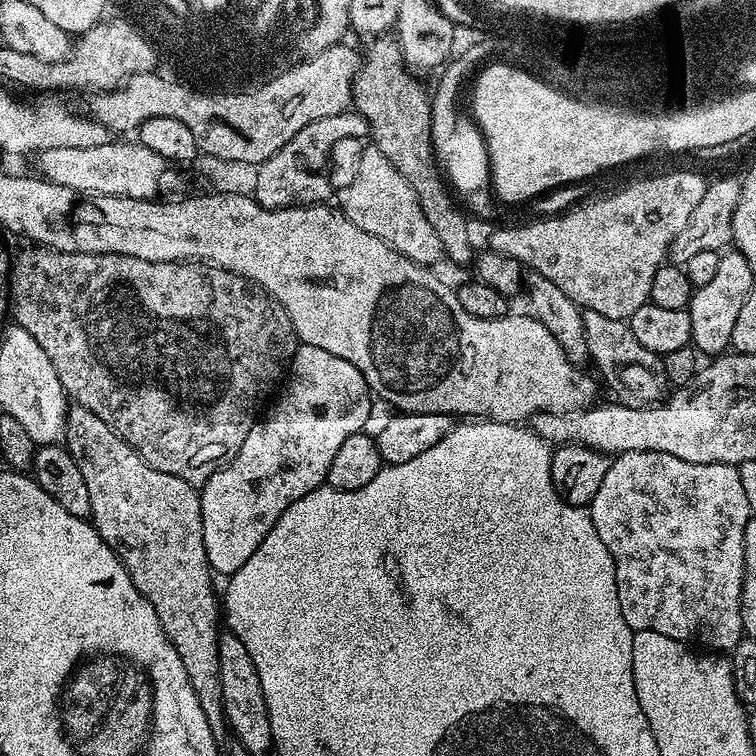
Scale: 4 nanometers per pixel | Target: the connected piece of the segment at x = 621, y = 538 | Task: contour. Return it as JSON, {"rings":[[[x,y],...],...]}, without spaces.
{"rings":[[[632,452],[617,455],[590,505],[594,530],[614,558],[622,618],[633,632],[654,630],[704,650],[731,650],[744,636],[740,595],[744,581],[746,522],[753,519],[735,464],[682,462],[674,454]]]}

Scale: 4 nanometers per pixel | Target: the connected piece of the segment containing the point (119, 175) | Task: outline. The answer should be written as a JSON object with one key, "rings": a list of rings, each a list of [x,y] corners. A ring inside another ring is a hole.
{"rings":[[[109,142],[102,146],[58,146],[46,148],[39,153],[39,175],[45,180],[58,186],[66,186],[77,194],[91,194],[94,196],[117,196],[118,198],[138,198],[139,200],[157,199],[172,183],[176,176],[172,173],[173,165],[162,154],[154,154],[145,144],[133,142],[133,144],[115,144]]]}

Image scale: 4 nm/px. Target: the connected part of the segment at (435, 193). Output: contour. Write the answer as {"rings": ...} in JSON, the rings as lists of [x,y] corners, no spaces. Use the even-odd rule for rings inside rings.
{"rings":[[[381,34],[369,44],[372,45],[365,52],[362,52],[360,70],[352,79],[352,104],[355,111],[358,116],[358,111],[360,111],[361,118],[368,123],[368,128],[372,131],[371,143],[378,150],[382,150],[382,154],[386,154],[386,158],[390,158],[390,162],[396,167],[398,174],[402,174],[402,178],[406,178],[406,182],[410,182],[430,226],[434,226],[434,230],[438,234],[441,253],[445,257],[449,256],[456,264],[471,265],[474,260],[474,251],[472,252],[472,236],[468,233],[468,220],[456,209],[456,204],[452,201],[452,198],[454,199],[453,193],[442,175],[442,169],[437,163],[435,150],[432,146],[432,101],[429,89],[424,89],[411,76],[413,73],[405,61],[404,52],[400,49],[400,44],[396,38],[388,34]]]}

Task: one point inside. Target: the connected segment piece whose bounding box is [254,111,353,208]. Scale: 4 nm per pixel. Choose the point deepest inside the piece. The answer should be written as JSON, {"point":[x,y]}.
{"point":[292,177]}

